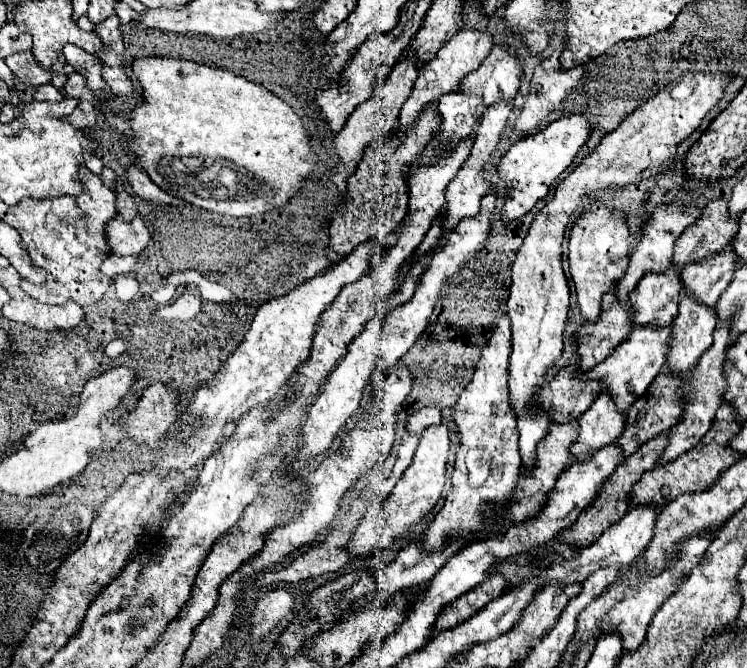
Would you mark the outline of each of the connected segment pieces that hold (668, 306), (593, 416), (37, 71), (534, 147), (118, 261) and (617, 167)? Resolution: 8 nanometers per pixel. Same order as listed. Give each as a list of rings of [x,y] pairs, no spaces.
[[[671,264],[665,272],[649,272],[641,278],[637,290],[629,294],[633,322],[667,326],[677,316],[679,294],[683,290],[681,266]]]
[[[609,392],[599,394],[591,408],[579,416],[579,438],[573,444],[571,454],[579,458],[585,450],[597,450],[597,446],[607,446],[617,440],[625,430],[625,412],[617,410],[613,396]]]
[[[21,52],[5,58],[5,64],[11,68],[11,72],[29,86],[47,84],[51,80],[51,74],[47,68],[43,68],[31,52]]]
[[[569,114],[555,122],[551,122],[545,130],[537,134],[529,134],[515,142],[511,150],[503,156],[499,164],[499,176],[509,188],[507,202],[503,206],[503,220],[515,220],[527,214],[541,198],[547,196],[547,188],[553,180],[559,178],[561,172],[569,168],[575,154],[581,150],[581,146],[589,140],[591,124],[585,114]]]
[[[111,254],[111,256],[101,264],[101,272],[107,274],[109,278],[115,278],[115,276],[119,276],[119,274],[131,272],[135,264],[137,264],[137,256],[115,256],[115,254]]]
[[[689,72],[685,78],[673,80],[655,98],[641,104],[631,116],[627,116],[619,128],[609,132],[601,144],[557,186],[555,198],[541,208],[535,216],[523,246],[517,252],[511,274],[513,282],[509,288],[509,318],[511,318],[511,360],[509,360],[509,392],[511,408],[517,418],[519,430],[519,454],[523,470],[531,472],[537,460],[537,444],[549,434],[553,414],[535,406],[537,390],[547,378],[547,370],[561,358],[563,328],[569,310],[569,284],[563,274],[562,255],[565,228],[571,214],[593,200],[597,192],[611,188],[625,188],[633,182],[657,176],[673,166],[677,146],[695,130],[703,116],[721,100],[731,74],[695,74]]]

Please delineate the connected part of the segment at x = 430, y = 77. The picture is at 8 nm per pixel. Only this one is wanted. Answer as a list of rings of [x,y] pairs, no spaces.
[[[461,30],[455,38],[451,38],[443,48],[439,48],[439,52],[435,54],[433,60],[423,62],[419,68],[419,76],[415,80],[413,92],[409,96],[409,100],[403,104],[401,108],[401,126],[411,124],[417,114],[421,112],[421,108],[425,108],[429,102],[435,102],[441,98],[441,94],[445,92],[453,92],[459,88],[459,82],[465,74],[469,74],[471,70],[475,70],[481,60],[485,58],[485,54],[489,54],[489,50],[493,48],[493,34],[483,32],[483,30]]]

